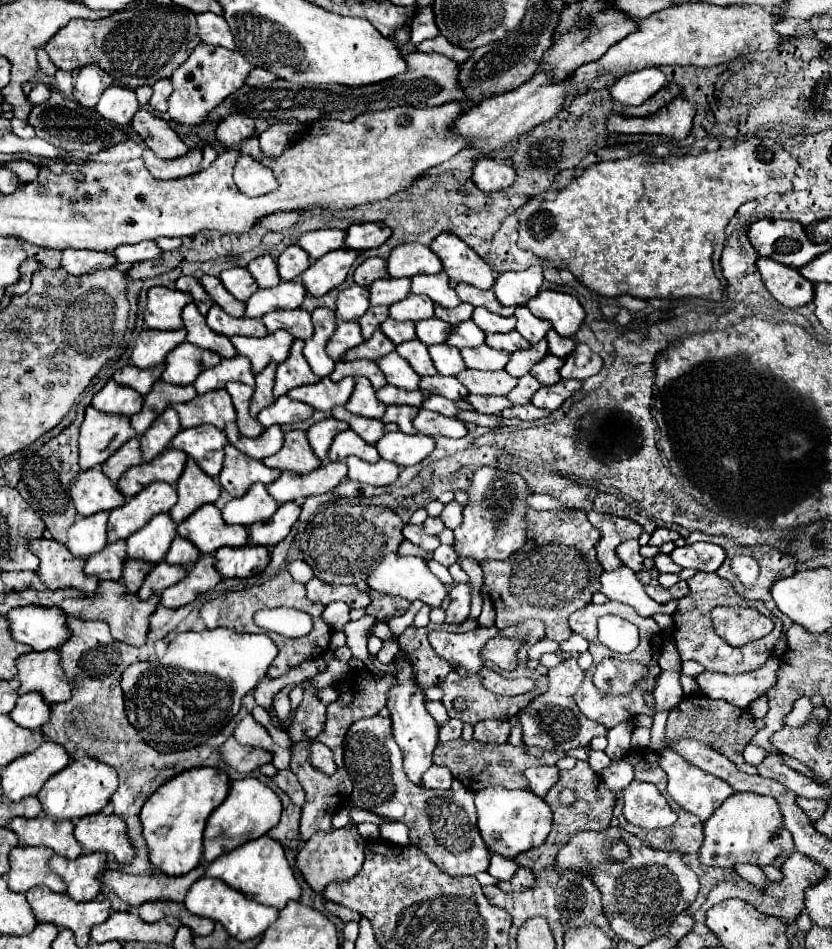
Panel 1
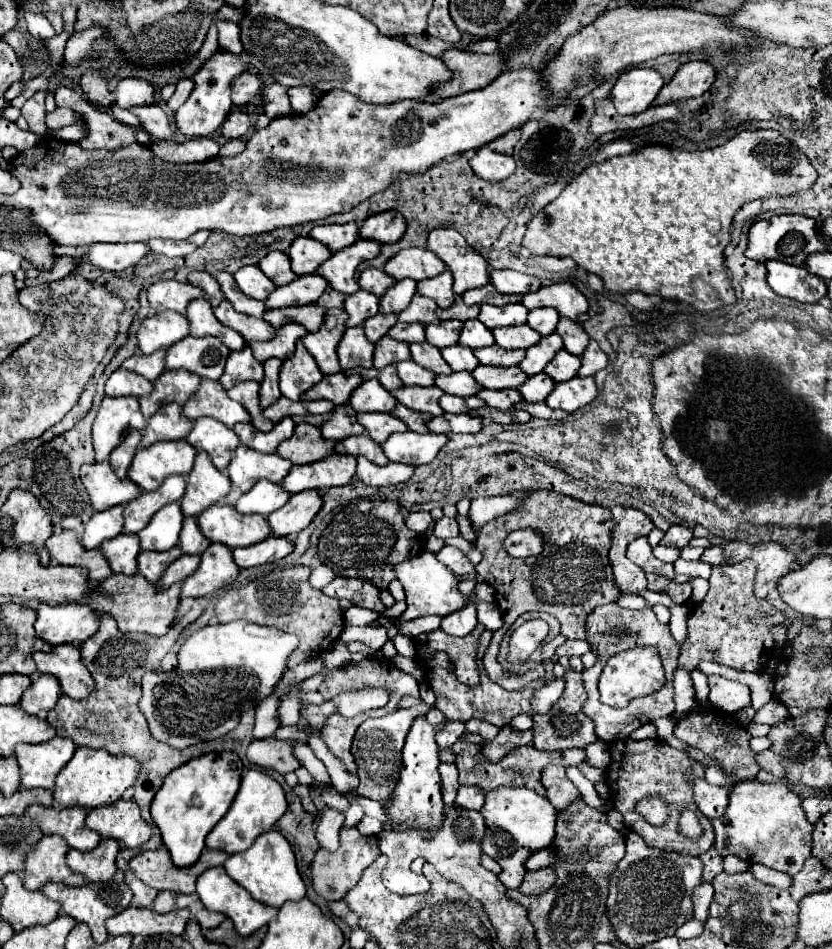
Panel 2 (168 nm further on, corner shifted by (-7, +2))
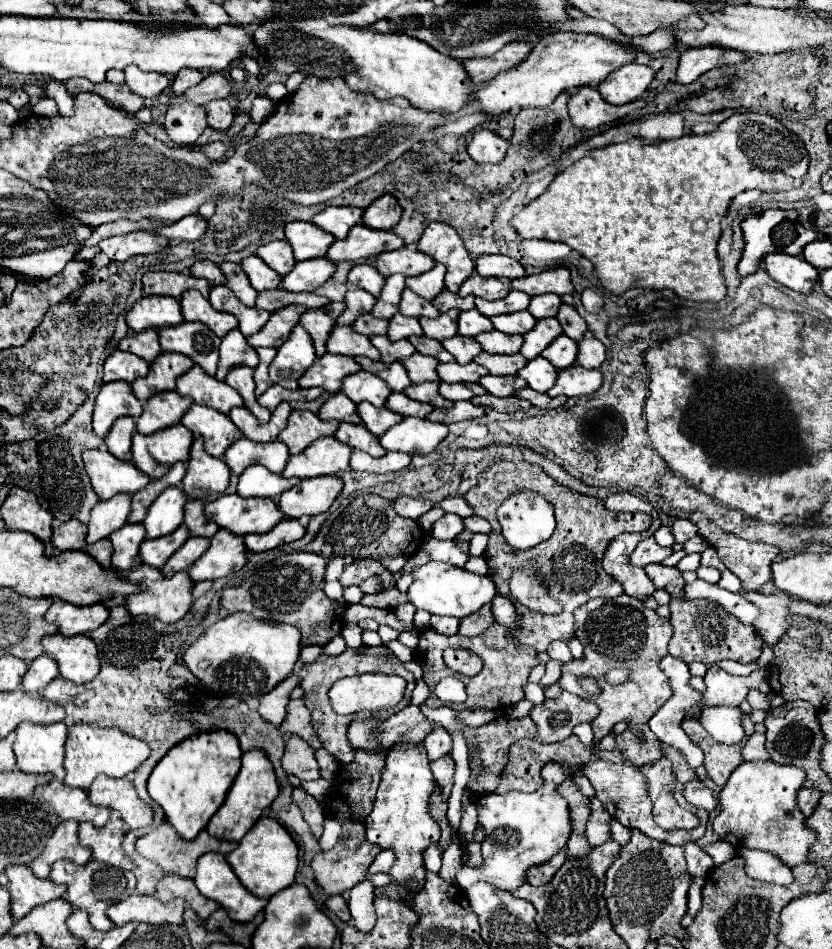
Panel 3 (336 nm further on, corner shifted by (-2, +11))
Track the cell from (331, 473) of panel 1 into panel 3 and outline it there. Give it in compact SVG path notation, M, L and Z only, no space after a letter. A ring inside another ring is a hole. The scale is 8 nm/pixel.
M335 436L315 440L305 452L291 456L283 474L285 478L315 478L327 474L339 474L349 468L351 448L339 442Z

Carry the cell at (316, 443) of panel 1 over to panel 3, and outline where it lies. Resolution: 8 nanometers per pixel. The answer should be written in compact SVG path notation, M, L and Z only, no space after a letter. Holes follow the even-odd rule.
M343 392L333 394L319 410L321 420L337 420L337 422L351 422L351 424L361 424L361 418L355 412L357 404L351 402Z

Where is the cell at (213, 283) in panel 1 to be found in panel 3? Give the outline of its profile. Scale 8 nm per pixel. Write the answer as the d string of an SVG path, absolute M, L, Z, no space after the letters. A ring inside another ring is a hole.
M223 262L219 264L221 272L225 274L227 286L233 290L233 294L245 304L245 306L255 306L255 298L257 298L257 290L249 284L245 272L241 270L239 264L235 262Z

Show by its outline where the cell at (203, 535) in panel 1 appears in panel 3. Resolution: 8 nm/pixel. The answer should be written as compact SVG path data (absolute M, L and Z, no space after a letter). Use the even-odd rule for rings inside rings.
M229 494L207 502L205 518L237 536L247 536L269 532L283 520L283 514L269 498L241 498Z

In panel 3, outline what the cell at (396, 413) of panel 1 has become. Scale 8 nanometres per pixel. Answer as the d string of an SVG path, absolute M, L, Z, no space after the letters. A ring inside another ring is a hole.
M393 392L389 398L387 398L387 404L385 408L401 414L401 416L417 416L417 418L425 418L433 406L429 404L423 404L423 402L415 402L411 398L407 398L403 392Z

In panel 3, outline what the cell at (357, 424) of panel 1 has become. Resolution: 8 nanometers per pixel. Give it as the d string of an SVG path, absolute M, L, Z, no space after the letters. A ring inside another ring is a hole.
M361 402L357 404L357 414L361 416L365 428L375 434L375 436L381 436L385 434L391 426L395 426L403 416L399 416L397 412L391 412L387 408L375 408L373 404L369 402Z

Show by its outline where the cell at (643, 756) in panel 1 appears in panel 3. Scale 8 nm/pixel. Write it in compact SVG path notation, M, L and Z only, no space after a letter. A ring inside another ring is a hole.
M613 730L609 736L605 736L605 738L601 738L599 742L595 742L595 748L597 748L597 752L609 752L609 750L611 750L611 752L619 752L619 754L621 754L621 762L609 764L607 760L601 760L601 756L599 756L599 758L595 758L593 762L589 762L589 764L583 768L583 774L585 774L585 776L589 778L589 782L593 784L595 792L597 792L597 798L601 800L603 808L605 808L615 820L619 820L623 826L627 826L627 828L637 828L637 830L645 832L645 836L649 836L649 838L653 838L653 840L659 840L659 842L665 842L665 844L685 846L687 842L697 842L699 838L703 838L705 828L707 828L709 814L707 814L705 810L699 810L699 808L691 806L691 804L683 798L683 788L685 788L685 784L687 784L689 780L695 780L695 778L697 778L695 770L689 768L685 756L681 756L681 752L677 752L677 748L669 748L669 744L661 744L661 752L663 752L663 756L665 756L667 760L671 760L671 764L673 764L673 774L675 774L675 778L677 778L677 802L679 802L679 806L685 806L689 812L693 812L693 814L699 816L699 826L693 828L693 830L673 830L673 832L669 832L669 830L663 830L661 826L657 826L657 824L653 822L653 814L651 814L653 802L651 802L651 798L649 798L647 782L645 782L645 778L643 778L641 766L633 764L633 760L629 760L629 758L621 752L621 748L617 746L617 740L615 740L615 738L617 738L617 732Z

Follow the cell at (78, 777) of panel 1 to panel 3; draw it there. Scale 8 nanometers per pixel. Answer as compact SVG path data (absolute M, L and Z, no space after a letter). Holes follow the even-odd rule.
M75 724L69 728L65 744L65 778L63 784L87 790L89 784L99 776L125 778L129 772L135 772L143 760L149 756L149 746L117 728L99 728L95 724Z

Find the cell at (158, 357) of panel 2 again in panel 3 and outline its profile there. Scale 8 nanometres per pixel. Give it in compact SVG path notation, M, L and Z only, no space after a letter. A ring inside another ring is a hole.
M145 330L141 334L129 334L127 338L123 338L119 342L119 348L125 352L131 352L139 358L143 358L145 362L153 362L159 356L159 336L157 330Z

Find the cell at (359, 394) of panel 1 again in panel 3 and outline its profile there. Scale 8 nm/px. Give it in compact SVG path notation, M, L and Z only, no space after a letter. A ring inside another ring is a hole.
M357 372L357 374L351 374L343 380L343 388L341 388L355 404L359 402L371 402L373 406L381 408L387 400L387 396L391 394L389 386L377 378L375 374L371 372Z

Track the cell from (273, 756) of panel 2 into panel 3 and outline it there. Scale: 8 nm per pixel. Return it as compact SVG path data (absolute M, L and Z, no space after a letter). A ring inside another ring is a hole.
M287 736L285 738L283 770L287 774L297 776L299 780L321 778L321 770L319 770L315 756L313 756L313 748L305 740L301 740L299 736Z

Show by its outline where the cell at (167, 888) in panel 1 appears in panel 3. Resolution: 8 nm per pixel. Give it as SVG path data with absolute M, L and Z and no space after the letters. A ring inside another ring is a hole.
M163 822L159 828L147 832L145 836L141 836L135 844L135 850L137 854L141 854L143 858L151 860L153 864L157 864L165 874L177 874L177 876L185 876L185 878L193 878L195 876L195 864L197 864L197 858L203 856L205 852L221 852L221 854L227 854L231 852L233 848L237 846L237 842L229 842L229 840L219 840L219 838L213 838L209 836L205 830L199 832L199 836L193 840L193 842L185 842L181 838L177 838L175 830Z

